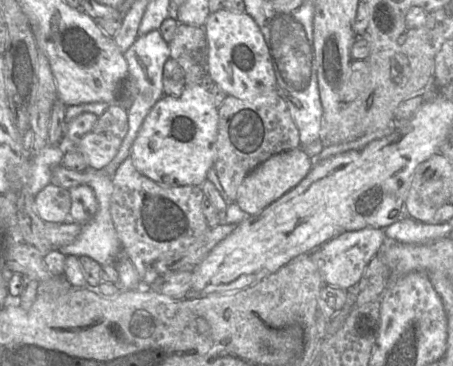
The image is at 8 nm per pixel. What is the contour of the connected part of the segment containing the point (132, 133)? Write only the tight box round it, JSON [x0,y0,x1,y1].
[123,30,170,151]

